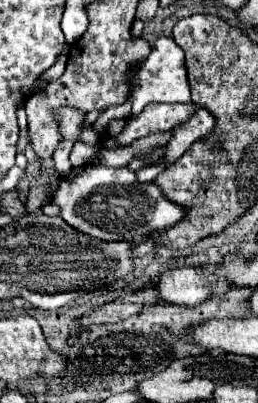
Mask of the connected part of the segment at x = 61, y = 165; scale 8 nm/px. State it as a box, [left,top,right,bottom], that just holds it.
[53,140,76,175]

